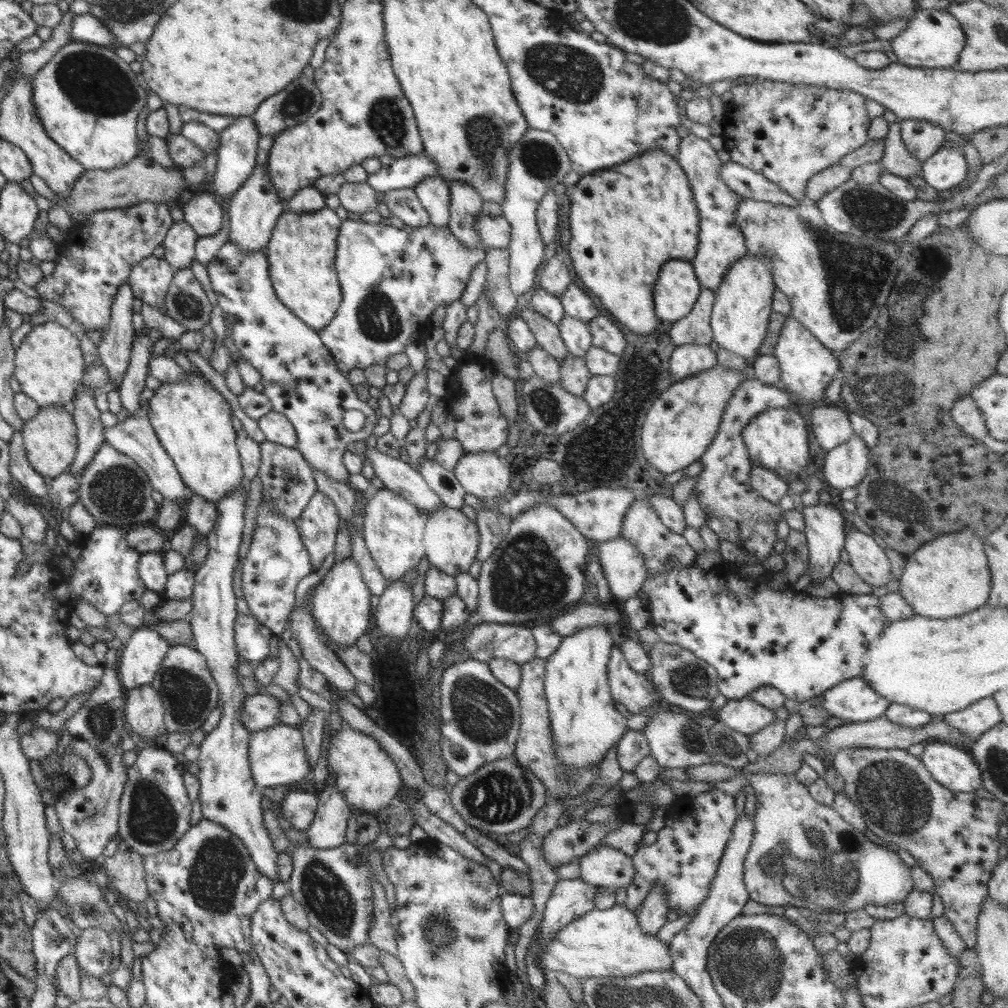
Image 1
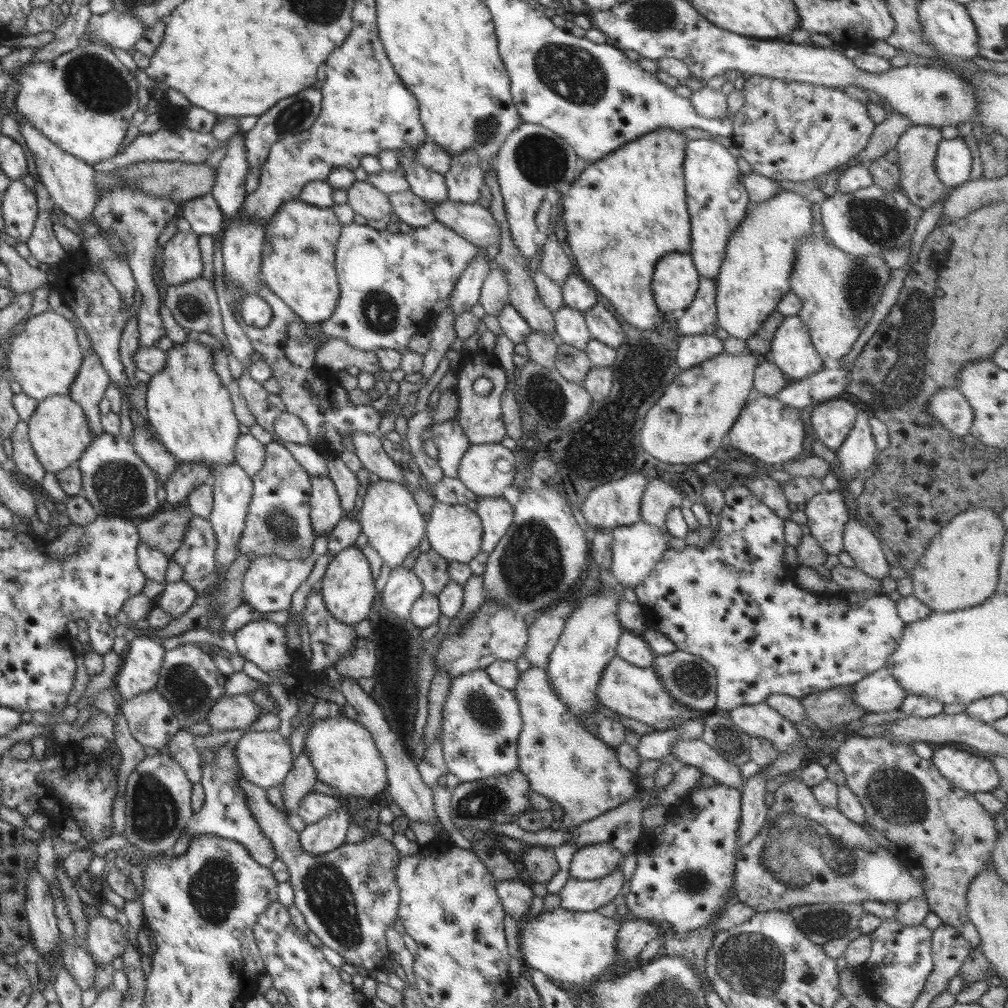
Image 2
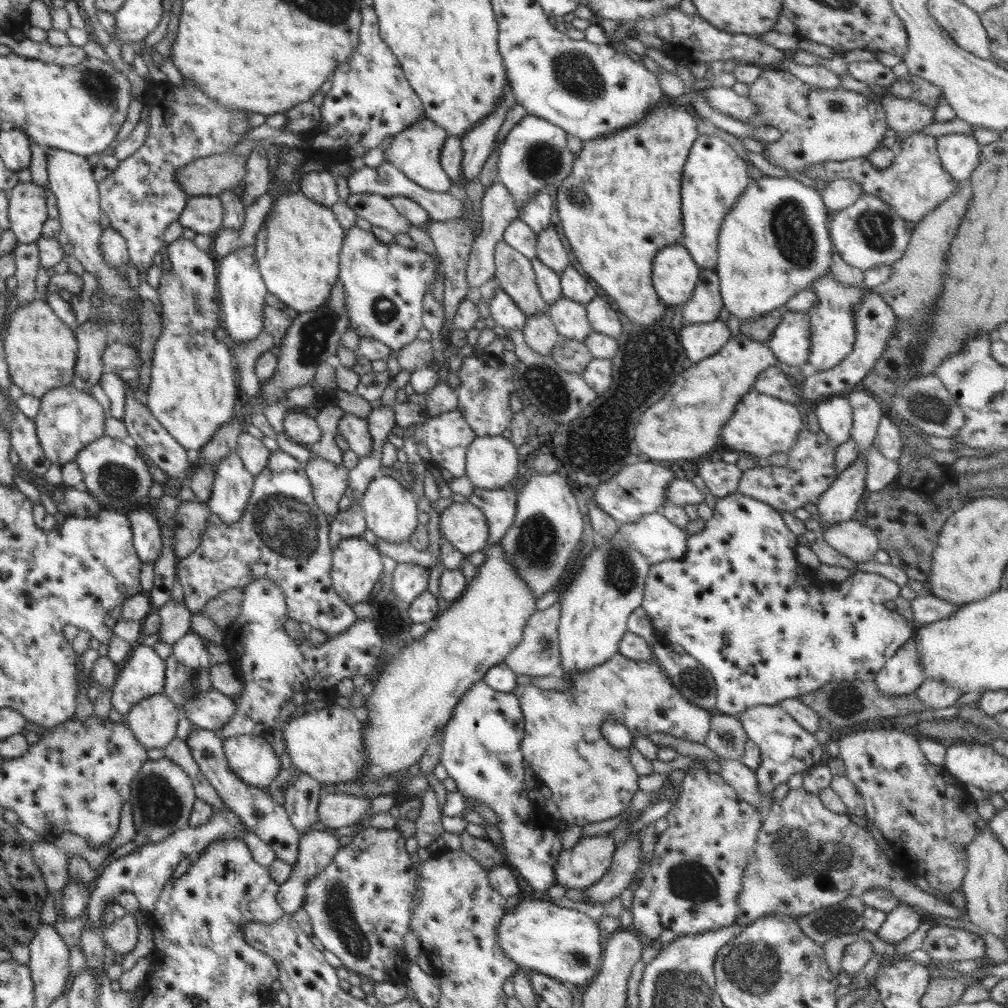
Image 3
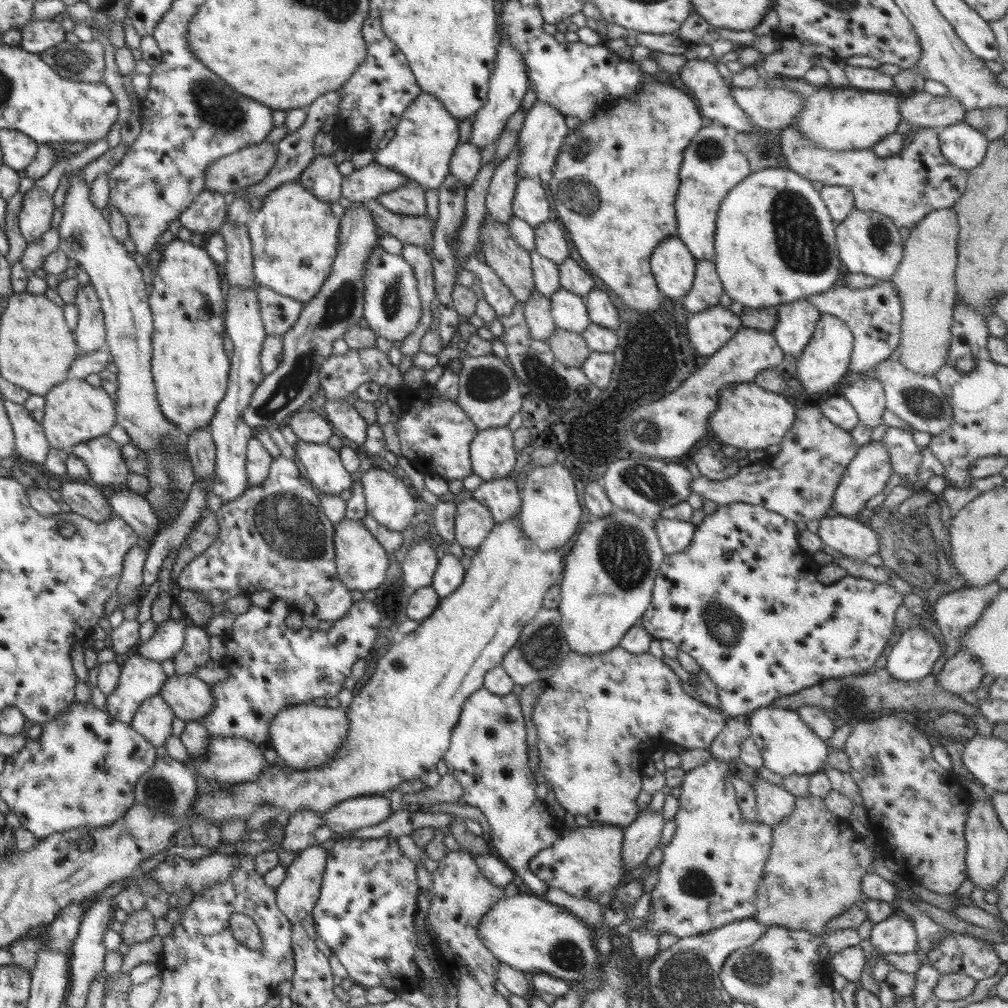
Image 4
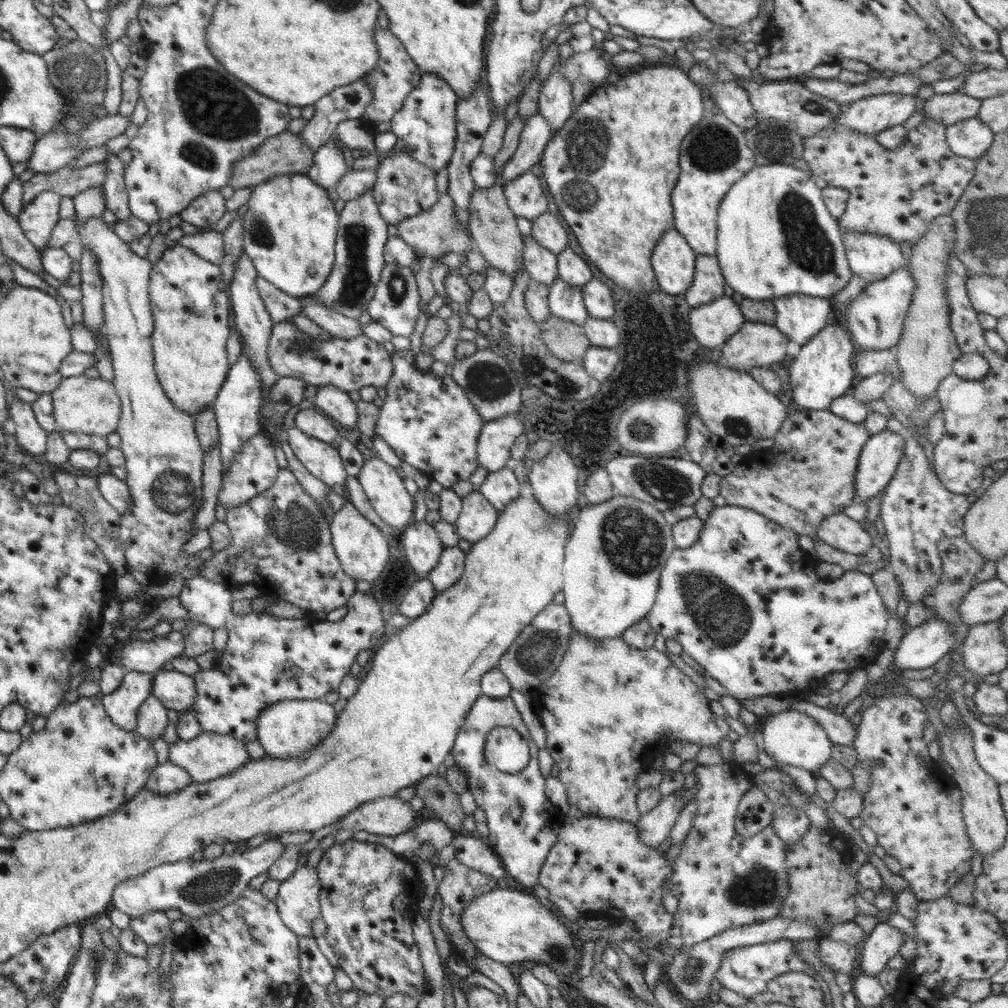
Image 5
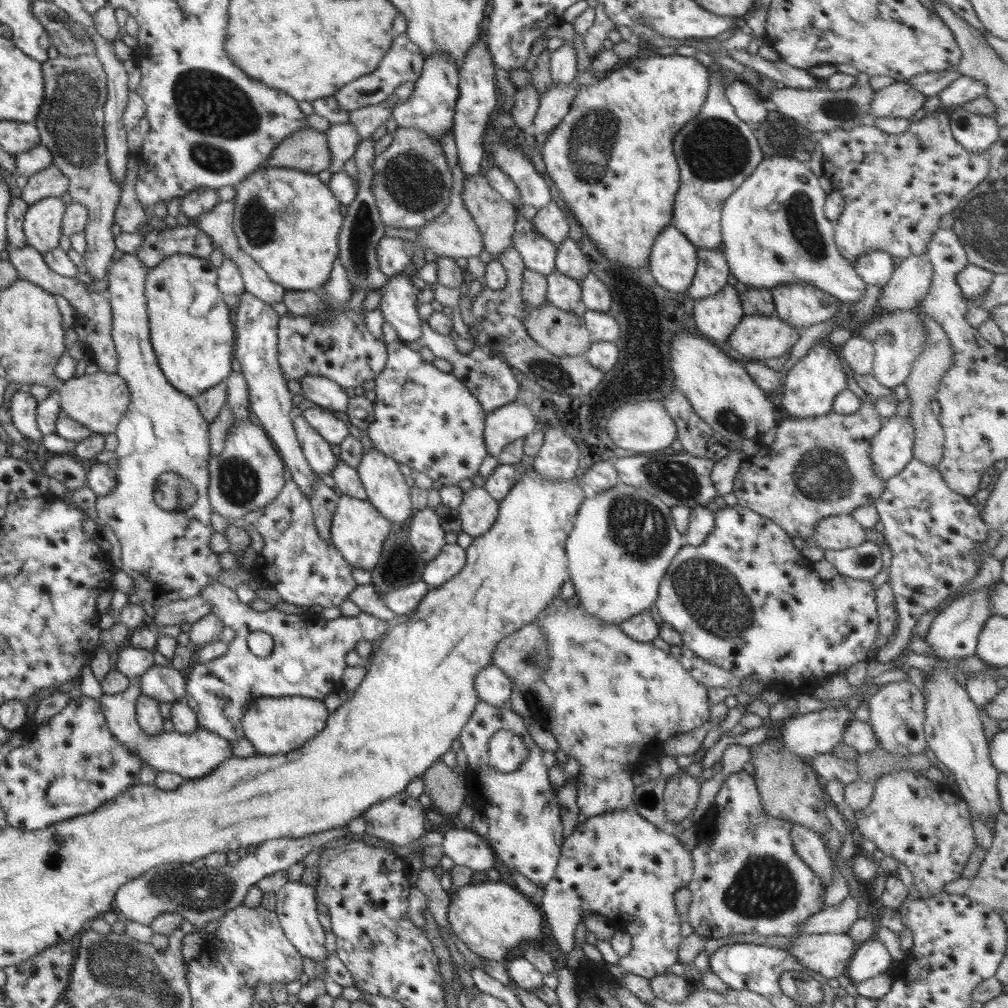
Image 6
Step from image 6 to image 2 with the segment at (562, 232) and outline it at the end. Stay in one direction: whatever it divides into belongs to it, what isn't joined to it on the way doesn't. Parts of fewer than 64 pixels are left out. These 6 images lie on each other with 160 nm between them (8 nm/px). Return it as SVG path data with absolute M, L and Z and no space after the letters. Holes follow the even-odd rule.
M548 234L545 244L540 247L540 254L542 254L542 259L539 260L539 270L542 271L545 276L548 276L554 284L562 286L573 269L572 263L570 263L570 260L566 257L564 249L560 247L554 234Z

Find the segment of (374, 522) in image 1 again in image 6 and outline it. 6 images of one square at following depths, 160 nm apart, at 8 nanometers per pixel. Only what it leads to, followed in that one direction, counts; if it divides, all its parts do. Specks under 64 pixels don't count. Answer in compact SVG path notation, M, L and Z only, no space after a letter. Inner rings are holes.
M374 447L365 448L357 473L367 492L367 501L391 523L404 522L406 518L414 515L415 510L411 501L410 487L404 479L405 476L400 472L398 463L393 458L382 454Z

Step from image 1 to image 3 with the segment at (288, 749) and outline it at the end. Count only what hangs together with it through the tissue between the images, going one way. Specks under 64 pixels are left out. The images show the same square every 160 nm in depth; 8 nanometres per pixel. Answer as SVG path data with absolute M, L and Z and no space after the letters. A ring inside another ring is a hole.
M260 735L223 738L223 747L230 769L252 787L268 788L282 769L280 758Z

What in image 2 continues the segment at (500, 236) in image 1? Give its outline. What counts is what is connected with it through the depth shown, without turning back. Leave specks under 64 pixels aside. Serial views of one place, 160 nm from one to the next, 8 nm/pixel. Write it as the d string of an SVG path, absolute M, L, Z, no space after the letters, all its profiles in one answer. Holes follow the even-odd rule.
M450 199L430 205L435 220L457 232L478 247L500 244L500 227L492 213L481 204L454 202Z

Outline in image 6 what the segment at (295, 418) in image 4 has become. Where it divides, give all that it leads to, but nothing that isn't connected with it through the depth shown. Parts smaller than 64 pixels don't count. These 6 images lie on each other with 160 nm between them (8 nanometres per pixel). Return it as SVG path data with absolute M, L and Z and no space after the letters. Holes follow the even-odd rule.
M322 407L307 408L301 413L302 418L318 432L322 439L330 444L340 444L349 436L344 418Z

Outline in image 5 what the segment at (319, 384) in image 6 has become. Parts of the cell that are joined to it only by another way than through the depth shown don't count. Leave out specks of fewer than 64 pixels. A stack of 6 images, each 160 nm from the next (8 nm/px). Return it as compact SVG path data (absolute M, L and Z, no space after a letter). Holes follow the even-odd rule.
M335 386L319 387L313 399L330 420L338 421L343 427L357 433L357 406L350 399L348 393Z

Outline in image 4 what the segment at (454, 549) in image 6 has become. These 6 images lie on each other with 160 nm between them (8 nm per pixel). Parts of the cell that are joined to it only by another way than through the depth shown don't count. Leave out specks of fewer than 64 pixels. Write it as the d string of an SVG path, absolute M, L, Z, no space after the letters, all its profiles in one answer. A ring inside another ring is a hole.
M446 553L439 559L438 569L431 584L432 588L436 590L439 597L448 596L462 584L464 574L462 561L454 554Z

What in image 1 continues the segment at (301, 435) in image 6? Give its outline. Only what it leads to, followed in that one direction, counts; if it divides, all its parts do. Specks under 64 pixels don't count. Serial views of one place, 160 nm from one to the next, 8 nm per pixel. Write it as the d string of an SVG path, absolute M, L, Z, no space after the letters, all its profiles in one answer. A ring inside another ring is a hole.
M317 490L295 522L310 555L310 574L318 572L324 558L335 550L340 521L341 516L330 497Z

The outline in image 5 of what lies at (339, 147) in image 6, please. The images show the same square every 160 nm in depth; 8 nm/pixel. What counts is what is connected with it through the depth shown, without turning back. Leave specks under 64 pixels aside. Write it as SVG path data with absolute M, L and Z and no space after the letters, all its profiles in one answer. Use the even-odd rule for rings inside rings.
M331 138L320 146L318 150L315 150L313 165L307 172L304 172L304 175L311 178L327 192L330 188L335 188L338 181L348 171L342 151L340 151L336 141Z

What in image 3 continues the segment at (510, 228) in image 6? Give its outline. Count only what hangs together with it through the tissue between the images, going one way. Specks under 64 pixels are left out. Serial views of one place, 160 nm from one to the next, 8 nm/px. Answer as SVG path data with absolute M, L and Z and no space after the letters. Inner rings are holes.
M503 240L496 243L495 278L501 290L526 316L538 316L550 311L539 294L531 259Z

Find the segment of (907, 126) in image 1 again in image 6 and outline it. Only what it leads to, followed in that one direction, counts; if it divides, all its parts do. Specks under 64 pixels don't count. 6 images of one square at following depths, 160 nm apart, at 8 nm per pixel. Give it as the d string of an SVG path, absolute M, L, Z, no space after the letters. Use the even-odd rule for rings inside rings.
M937 111L926 114L919 121L910 123L906 132L897 135L888 134L876 128L870 122L851 129L834 129L830 132L817 132L815 140L823 154L823 175L830 180L833 190L837 191L845 202L842 214L834 221L835 243L837 244L838 252L841 252L841 255L853 266L863 254L872 252L873 250L882 250L892 257L899 256L902 259L910 255L924 254L927 244L939 227L940 219L944 215L950 214L960 202L963 202L963 198L970 194L988 176L989 170L991 169L988 155L986 153L980 154L967 151L962 145L959 145L958 141L952 136L949 117Z

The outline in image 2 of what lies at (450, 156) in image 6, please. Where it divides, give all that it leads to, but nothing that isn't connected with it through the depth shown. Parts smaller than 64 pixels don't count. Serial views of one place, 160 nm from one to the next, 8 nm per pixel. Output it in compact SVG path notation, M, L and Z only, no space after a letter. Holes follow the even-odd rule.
M356 181L348 190L347 203L364 218L388 219L393 213L389 196L366 181Z

